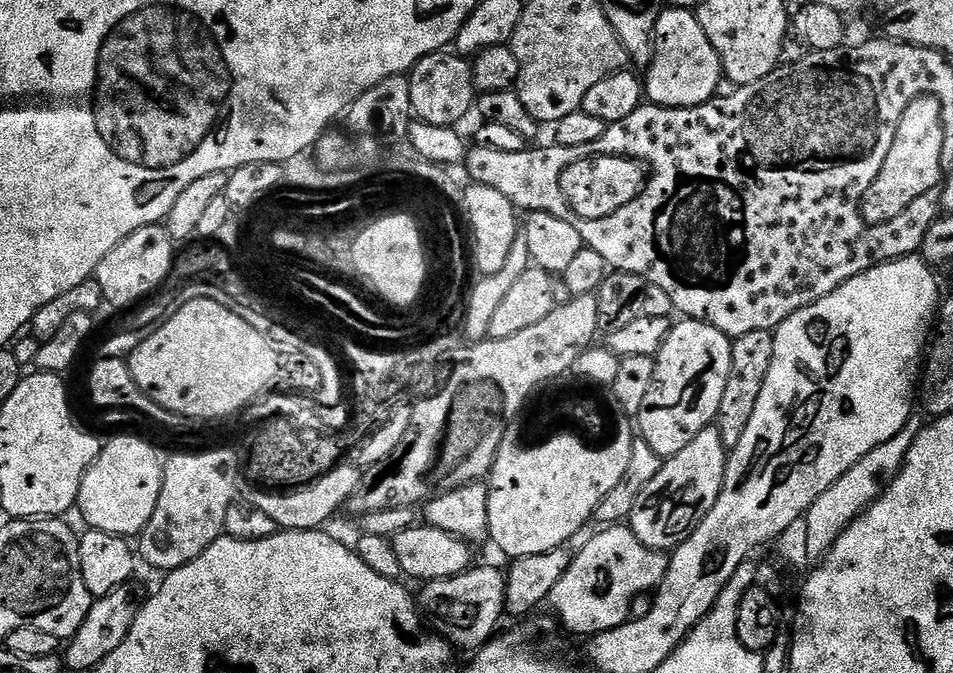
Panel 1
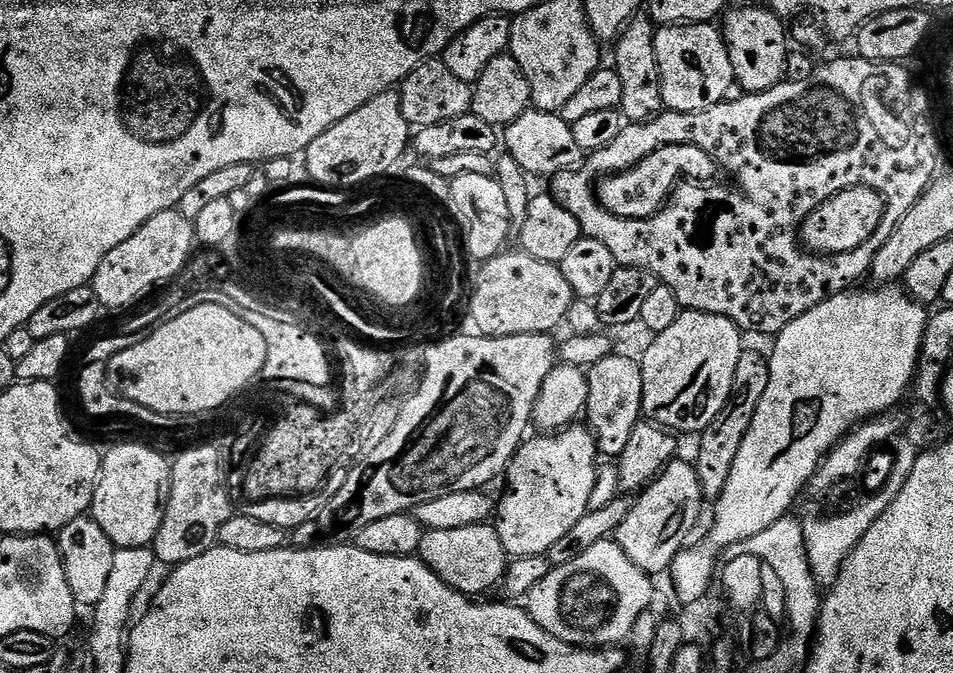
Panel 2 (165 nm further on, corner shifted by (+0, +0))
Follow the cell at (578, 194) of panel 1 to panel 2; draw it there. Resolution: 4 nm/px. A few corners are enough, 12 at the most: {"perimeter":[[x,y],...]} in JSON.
{"perimeter":[[664,148],[638,168],[590,176],[590,212],[650,214],[672,174],[710,176],[694,148]]}

